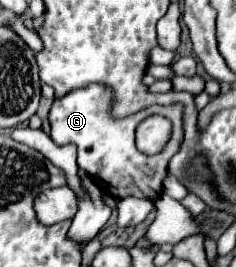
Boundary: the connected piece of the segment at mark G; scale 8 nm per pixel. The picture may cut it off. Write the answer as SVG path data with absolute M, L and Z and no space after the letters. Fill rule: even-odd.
M92 84L82 90L74 90L68 96L54 100L52 110L50 110L52 140L56 144L76 144L78 146L78 166L84 168L90 174L92 182L96 182L104 192L116 198L136 196L136 198L156 200L162 192L162 182L168 174L168 162L180 150L180 144L184 140L182 106L180 104L150 106L148 110L116 120L108 114L110 102L112 102L112 94L108 94L108 90L98 84ZM152 114L160 114L172 122L170 142L164 146L164 150L158 156L146 156L134 146L136 126Z

